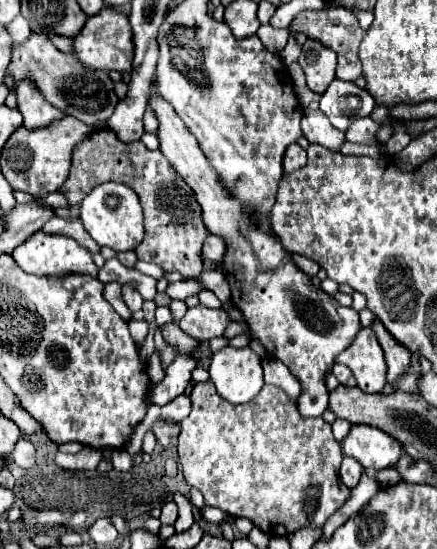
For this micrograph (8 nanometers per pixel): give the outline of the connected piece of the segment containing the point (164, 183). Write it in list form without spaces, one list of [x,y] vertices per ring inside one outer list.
[[[109,128],[95,130],[73,150],[73,166],[67,182],[59,188],[71,206],[81,200],[101,182],[125,182],[141,198],[145,212],[145,238],[135,248],[135,254],[143,262],[153,262],[165,272],[179,272],[185,280],[191,280],[203,272],[201,248],[207,236],[207,228],[201,220],[201,208],[195,202],[193,190],[173,170],[159,150],[147,150],[143,142],[121,142]]]

